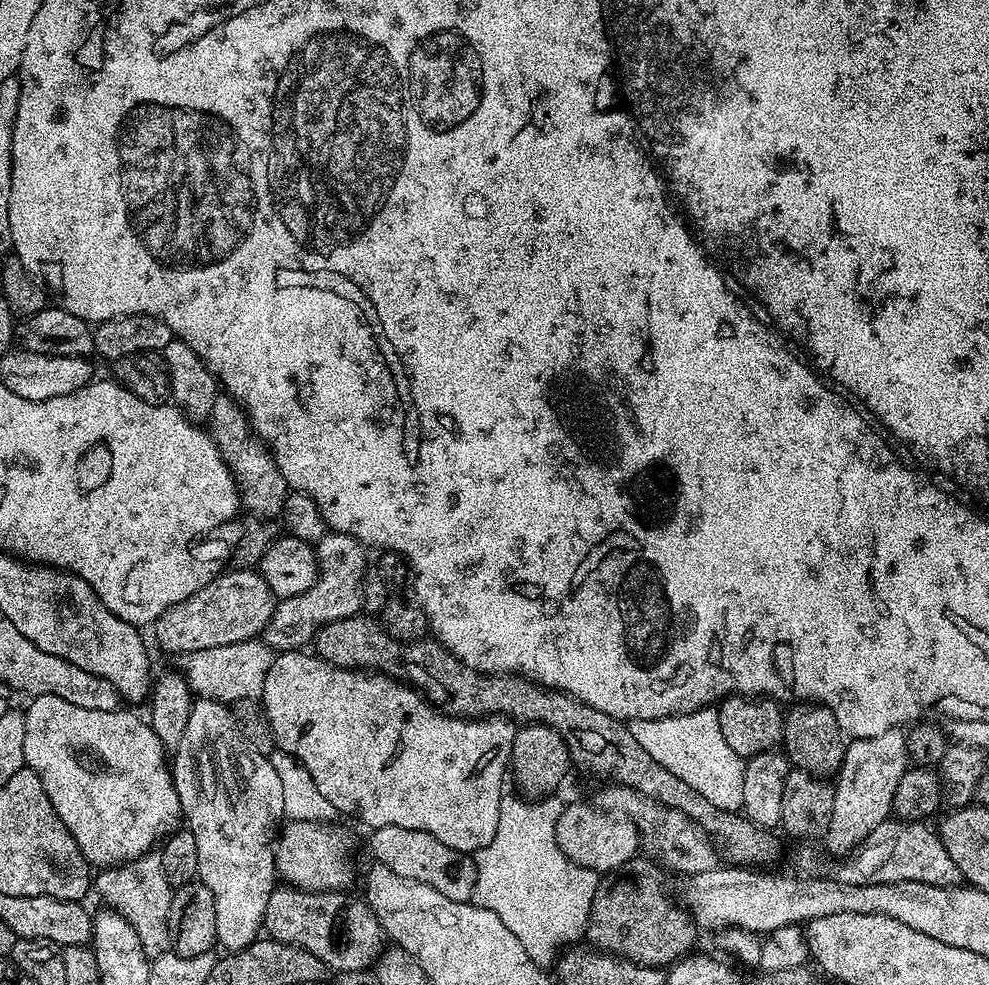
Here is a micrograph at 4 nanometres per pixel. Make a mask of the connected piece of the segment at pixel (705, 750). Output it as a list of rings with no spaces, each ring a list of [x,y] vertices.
[[[715,707],[699,708],[696,712],[683,712],[680,716],[657,720],[633,720],[630,727],[642,750],[646,750],[654,762],[666,766],[670,774],[678,774],[678,778],[694,786],[698,794],[706,794],[714,806],[727,812],[743,809],[745,761],[723,737],[720,714]]]

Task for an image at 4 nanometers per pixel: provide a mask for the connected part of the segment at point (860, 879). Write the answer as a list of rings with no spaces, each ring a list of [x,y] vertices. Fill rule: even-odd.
[[[889,818],[878,826],[864,840],[864,843],[851,853],[850,858],[839,861],[834,872],[838,882],[850,882],[854,886],[867,884],[889,884],[890,882],[926,882],[927,884],[946,884],[956,886],[962,877],[958,866],[946,854],[939,835],[928,829],[924,822],[905,822]]]

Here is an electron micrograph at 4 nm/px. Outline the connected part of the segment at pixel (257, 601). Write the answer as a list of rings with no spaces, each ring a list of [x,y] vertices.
[[[231,570],[225,576],[213,575],[211,582],[202,586],[198,594],[190,594],[182,602],[172,604],[156,619],[154,631],[156,640],[168,652],[187,654],[198,650],[210,650],[214,646],[230,646],[238,642],[257,639],[270,622],[276,610],[278,597],[266,586],[266,582],[256,570]]]

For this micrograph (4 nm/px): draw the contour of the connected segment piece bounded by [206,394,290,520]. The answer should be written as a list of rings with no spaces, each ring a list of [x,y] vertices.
[[[217,395],[214,410],[210,410],[206,421],[206,431],[218,446],[222,458],[232,471],[232,477],[236,479],[236,491],[243,511],[259,516],[261,520],[276,520],[283,513],[290,489],[268,445],[252,429],[252,423],[248,421],[242,405],[232,396]]]

